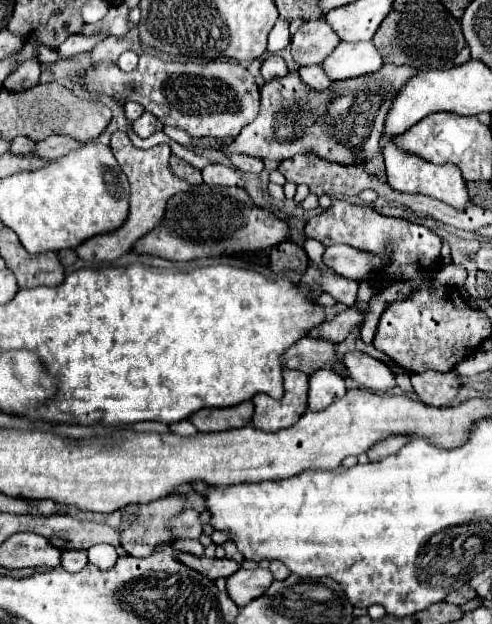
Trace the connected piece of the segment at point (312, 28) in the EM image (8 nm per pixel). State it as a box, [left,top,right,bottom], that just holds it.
[290,18,340,66]

